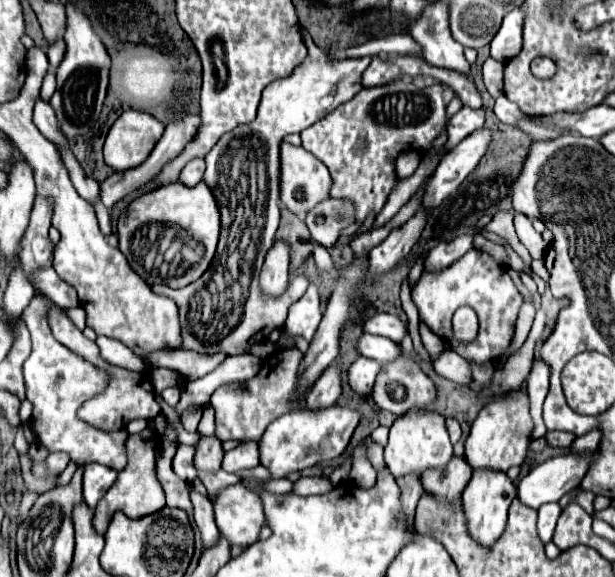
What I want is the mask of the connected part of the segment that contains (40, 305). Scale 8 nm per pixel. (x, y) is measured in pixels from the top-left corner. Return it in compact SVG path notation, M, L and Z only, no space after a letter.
M34 297L30 309L22 315L24 323L32 337L32 353L24 363L24 381L26 381L26 399L32 403L32 429L42 447L52 451L68 453L70 459L82 467L86 463L102 463L116 471L126 467L126 429L102 431L78 417L78 409L98 393L102 393L110 383L110 373L96 367L84 357L76 355L62 343L58 343L46 321L46 301Z

